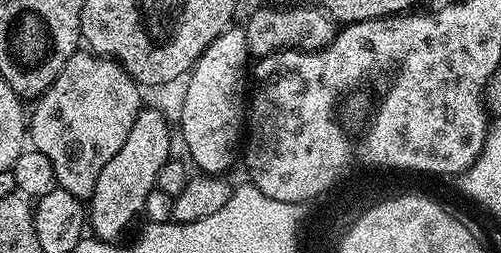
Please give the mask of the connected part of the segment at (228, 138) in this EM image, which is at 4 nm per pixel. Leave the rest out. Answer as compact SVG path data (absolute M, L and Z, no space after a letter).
M239 24L232 25L226 30L221 36L217 36L217 40L213 40L213 44L209 44L209 48L205 48L205 52L198 58L191 67L191 72L189 77L186 79L187 91L183 94L183 107L179 110L179 126L183 129L183 142L187 145L187 150L191 153L190 161L196 162L199 165L198 169L204 174L214 174L216 176L226 175L227 169L230 168L234 162L237 162L237 154L235 158L235 149L240 149L241 146L241 135L245 130L245 99L249 94L249 66L246 66L246 62L249 61L249 55L247 53L247 41L245 40L245 32L243 31L243 26Z

